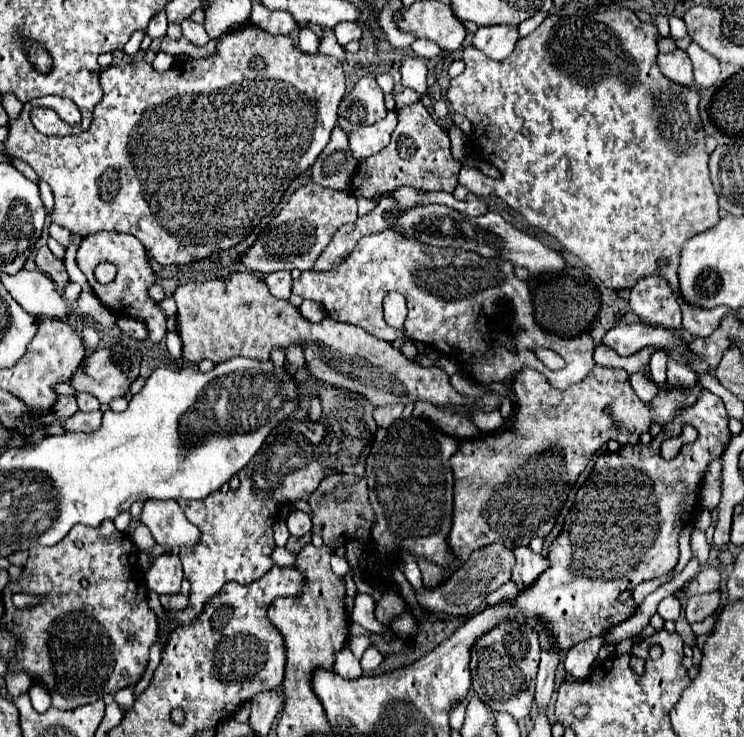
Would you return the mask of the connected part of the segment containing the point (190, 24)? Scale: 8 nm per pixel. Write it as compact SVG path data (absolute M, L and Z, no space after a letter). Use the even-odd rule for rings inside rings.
M183 20L181 22L181 28L183 28L183 36L189 42L193 42L195 46L205 46L209 42L209 36L207 36L203 24L197 24L193 20Z

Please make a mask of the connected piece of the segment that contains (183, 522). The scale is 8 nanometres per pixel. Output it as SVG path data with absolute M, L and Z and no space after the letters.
M145 500L139 520L151 530L157 544L175 548L199 540L199 528L185 518L175 500Z

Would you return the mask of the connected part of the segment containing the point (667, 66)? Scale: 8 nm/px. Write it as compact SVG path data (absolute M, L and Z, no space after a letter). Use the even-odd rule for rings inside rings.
M683 50L657 56L657 66L665 78L681 86L693 86L693 68Z

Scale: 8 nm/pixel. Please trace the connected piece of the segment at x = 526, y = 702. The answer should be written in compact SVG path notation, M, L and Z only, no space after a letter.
M505 620L485 632L471 646L471 680L473 690L495 712L507 712L515 720L523 720L531 712L535 696L535 676L539 664L537 632L525 622Z

